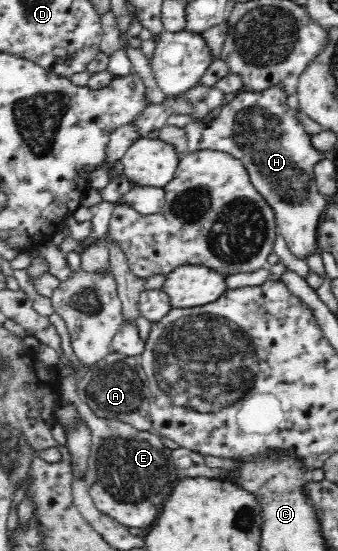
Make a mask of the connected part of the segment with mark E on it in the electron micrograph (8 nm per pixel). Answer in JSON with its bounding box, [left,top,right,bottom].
[84,406,180,531]

